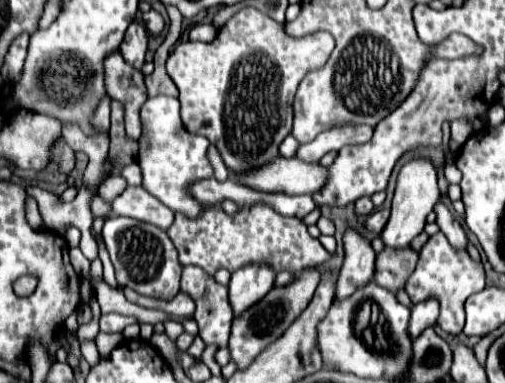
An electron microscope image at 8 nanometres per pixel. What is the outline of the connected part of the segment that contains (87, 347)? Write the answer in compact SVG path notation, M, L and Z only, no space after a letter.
M83 341L81 343L81 353L83 353L83 357L87 359L89 365L95 365L99 361L99 351L97 351L95 341Z

